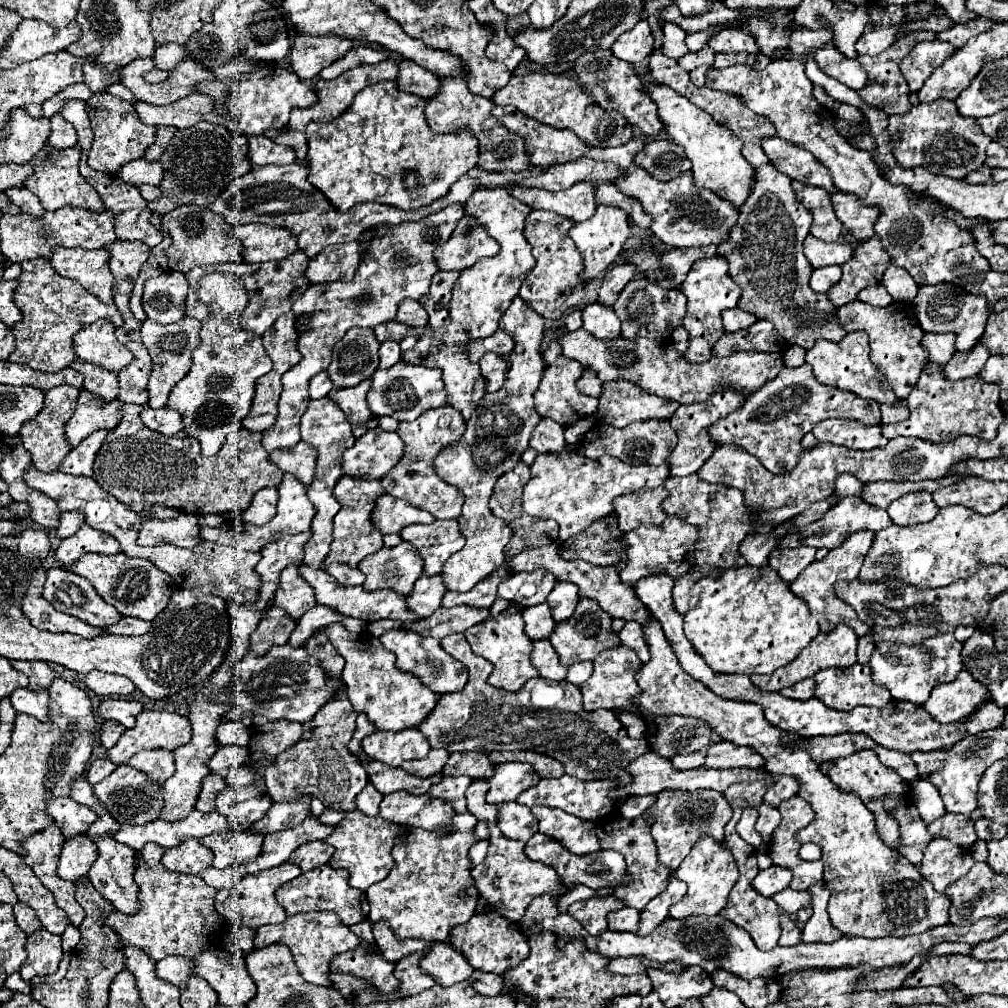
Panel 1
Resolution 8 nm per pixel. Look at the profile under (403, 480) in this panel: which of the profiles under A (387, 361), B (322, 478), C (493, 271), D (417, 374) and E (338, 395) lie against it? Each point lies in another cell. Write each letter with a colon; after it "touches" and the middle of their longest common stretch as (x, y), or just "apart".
A: apart
B: apart
C: touches (457, 410)
D: touches (422, 412)
E: apart

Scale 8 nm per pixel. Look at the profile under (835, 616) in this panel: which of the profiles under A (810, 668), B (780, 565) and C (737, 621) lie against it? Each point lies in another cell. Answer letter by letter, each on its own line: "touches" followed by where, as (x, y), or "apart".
A: touches (845, 624)
B: touches (801, 572)
C: touches (806, 605)

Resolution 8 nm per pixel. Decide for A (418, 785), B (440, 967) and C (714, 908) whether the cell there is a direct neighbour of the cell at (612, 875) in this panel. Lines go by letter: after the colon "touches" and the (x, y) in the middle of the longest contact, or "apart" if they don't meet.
A: apart
B: apart
C: apart

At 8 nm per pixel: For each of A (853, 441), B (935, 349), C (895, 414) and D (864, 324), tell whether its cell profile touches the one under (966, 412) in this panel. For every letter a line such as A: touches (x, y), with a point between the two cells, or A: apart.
A: touches (883, 434)
B: touches (935, 363)
C: touches (903, 419)
D: touches (916, 381)

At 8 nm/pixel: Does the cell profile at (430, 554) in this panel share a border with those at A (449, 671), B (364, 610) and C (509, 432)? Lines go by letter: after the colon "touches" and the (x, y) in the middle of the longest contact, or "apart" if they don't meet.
A: apart
B: apart
C: touches (459, 549)

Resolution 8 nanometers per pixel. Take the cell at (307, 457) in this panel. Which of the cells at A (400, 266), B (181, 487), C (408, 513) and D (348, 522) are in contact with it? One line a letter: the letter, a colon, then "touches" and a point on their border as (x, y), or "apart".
A: touches (285, 449)
B: touches (274, 462)
C: apart
D: apart

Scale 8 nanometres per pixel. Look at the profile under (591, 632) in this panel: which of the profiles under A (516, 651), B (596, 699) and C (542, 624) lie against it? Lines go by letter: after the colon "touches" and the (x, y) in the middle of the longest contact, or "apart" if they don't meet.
A: apart
B: touches (604, 650)
C: touches (552, 630)

